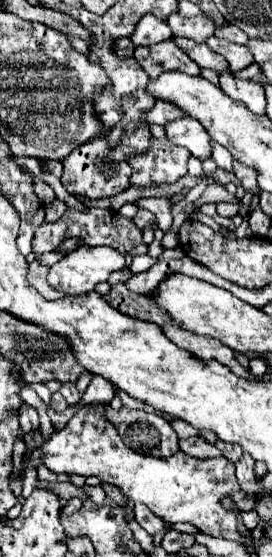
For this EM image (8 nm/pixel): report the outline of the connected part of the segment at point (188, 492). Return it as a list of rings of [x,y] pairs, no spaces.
[[[91,403],[81,407],[67,421],[67,425],[61,431],[55,431],[51,435],[51,439],[39,447],[31,451],[31,459],[23,461],[21,469],[27,467],[37,467],[39,463],[47,465],[53,473],[77,473],[83,477],[97,477],[103,483],[111,483],[117,485],[125,497],[129,501],[139,501],[143,505],[147,505],[157,517],[161,517],[167,523],[181,523],[187,521],[191,525],[195,525],[201,533],[207,533],[211,537],[223,537],[223,539],[231,539],[231,541],[241,541],[245,535],[249,535],[249,529],[239,521],[237,511],[229,511],[225,507],[221,507],[221,497],[223,495],[231,495],[231,491],[239,491],[237,479],[235,479],[235,467],[225,459],[225,457],[217,457],[217,459],[195,459],[189,455],[183,455],[181,451],[169,459],[155,459],[155,457],[147,457],[147,455],[137,455],[135,451],[131,451],[129,447],[125,447],[123,439],[119,437],[117,429],[111,425],[111,421],[105,419],[105,403]]]

